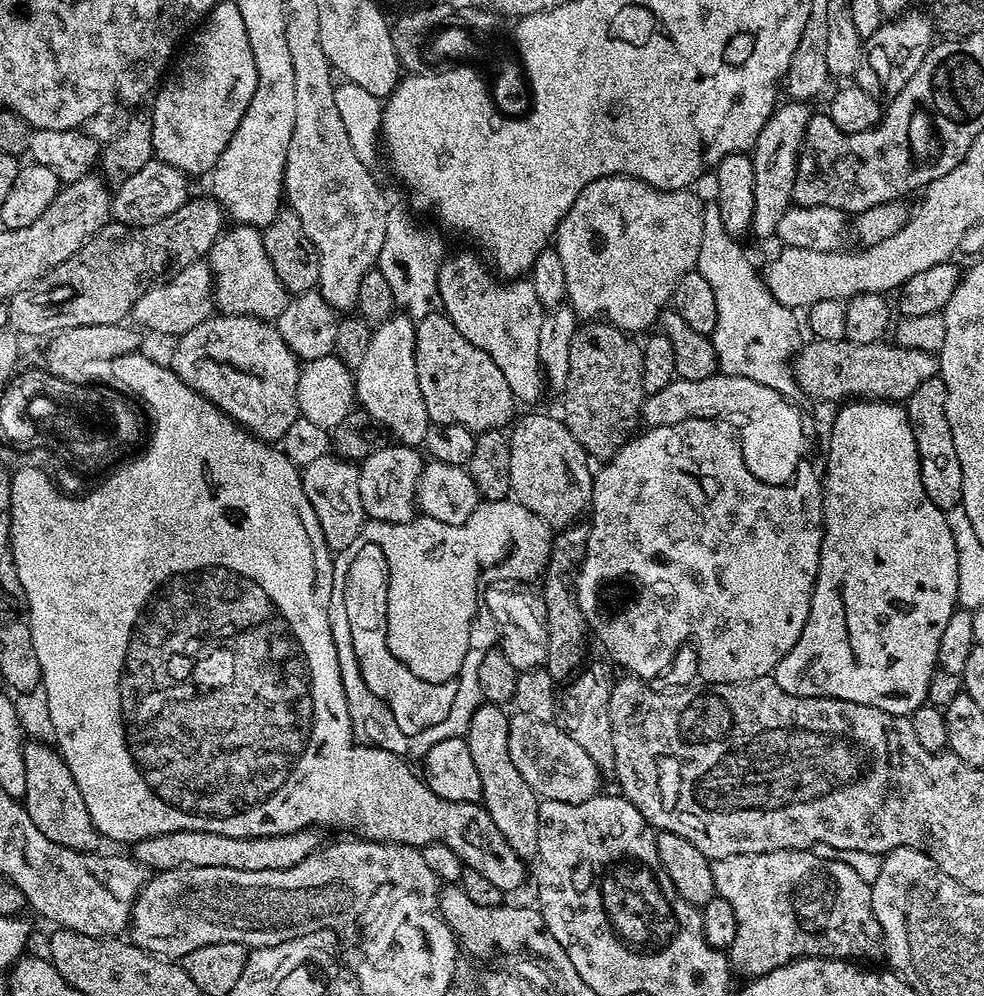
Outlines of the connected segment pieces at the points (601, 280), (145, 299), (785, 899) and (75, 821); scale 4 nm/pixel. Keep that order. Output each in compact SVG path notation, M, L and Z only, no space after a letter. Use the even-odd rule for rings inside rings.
M607 176L598 178L574 198L574 206L570 206L568 213L562 218L562 222L556 228L554 237L554 247L558 258L562 258L562 267L566 273L566 290L568 291L566 300L571 304L580 318L603 318L607 323L616 328L621 328L623 332L637 334L636 332L647 333L648 327L655 325L660 319L661 312L669 307L672 299L672 291L682 278L682 274L693 271L698 262L698 250L702 246L702 226L704 225L704 204L695 196L695 191L683 188L682 190L658 190L646 182L642 182L633 176Z
M195 260L190 266L171 273L163 282L147 288L132 308L131 319L141 329L149 328L160 336L187 337L194 326L208 319L214 312L214 285L212 267L204 260Z
M795 848L794 850L778 850L777 852L763 852L762 854L738 854L734 858L722 858L712 861L712 873L714 874L714 886L716 895L726 898L730 906L734 906L734 914L738 914L738 934L734 934L734 942L730 949L730 963L733 973L737 977L755 978L770 974L770 970L778 970L782 966L801 958L819 958L821 960L850 960L864 962L867 956L872 956L876 951L881 951L884 943L884 928L878 922L872 905L872 885L846 866L841 860L823 860L818 858L811 850Z
M28 740L24 746L26 758L26 794L22 798L24 809L30 814L30 822L58 846L66 846L79 852L97 851L102 844L102 837L97 832L86 810L86 802L70 774L70 766L60 757L59 751L51 743L42 740Z

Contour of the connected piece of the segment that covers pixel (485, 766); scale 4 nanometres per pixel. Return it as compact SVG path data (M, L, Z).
M480 703L474 710L470 718L470 726L466 733L466 739L470 746L470 755L474 758L474 767L478 770L478 778L482 778L482 807L490 814L494 826L498 826L502 838L510 842L514 854L518 854L525 862L536 860L538 850L538 806L540 800L526 786L526 781L522 779L522 774L518 774L518 769L514 767L514 762L510 759L510 742L508 741L508 717L509 713L499 704Z

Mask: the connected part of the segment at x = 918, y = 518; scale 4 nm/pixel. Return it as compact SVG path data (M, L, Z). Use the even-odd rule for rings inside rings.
M853 399L851 402L844 402L839 405L840 413L832 420L832 433L828 436L828 465L825 466L824 472L822 468L822 491L824 494L824 537L822 538L822 546L820 547L820 561L818 562L818 574L816 575L816 585L812 591L812 609L806 618L806 626L802 630L802 634L798 638L798 642L794 642L794 646L782 659L778 662L774 678L778 682L778 686L782 686L782 690L786 690L786 694L794 694L795 696L825 696L826 698L838 698L846 702L858 702L862 706L874 706L878 710L886 710L886 714L894 714L895 716L911 717L914 710L918 710L927 701L927 688L930 686L932 672L938 668L936 659L938 658L938 642L942 642L942 633L946 630L946 622L950 622L950 614L957 611L958 601L958 550L954 546L954 534L950 534L950 522L948 521L945 509L934 506L934 502L930 502L930 498L926 498L926 490L922 490L922 478L920 477L920 463L918 462L918 450L914 442L914 430L908 421L908 409L896 402L887 400L862 400Z

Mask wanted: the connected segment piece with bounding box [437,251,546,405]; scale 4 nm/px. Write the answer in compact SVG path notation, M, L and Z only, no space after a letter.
M475 251L472 252L454 254L452 252L441 264L437 272L440 308L443 315L447 316L448 321L458 330L458 334L462 334L462 338L466 338L466 342L474 342L474 346L478 346L478 350L486 350L486 354L490 354L490 358L494 358L498 370L502 370L516 401L521 405L532 404L543 392L546 392L544 371L540 368L538 358L538 330L542 330L546 310L541 307L538 296L534 294L531 279L512 278L507 282L500 282L504 284L496 284L497 277L490 271L489 265Z

